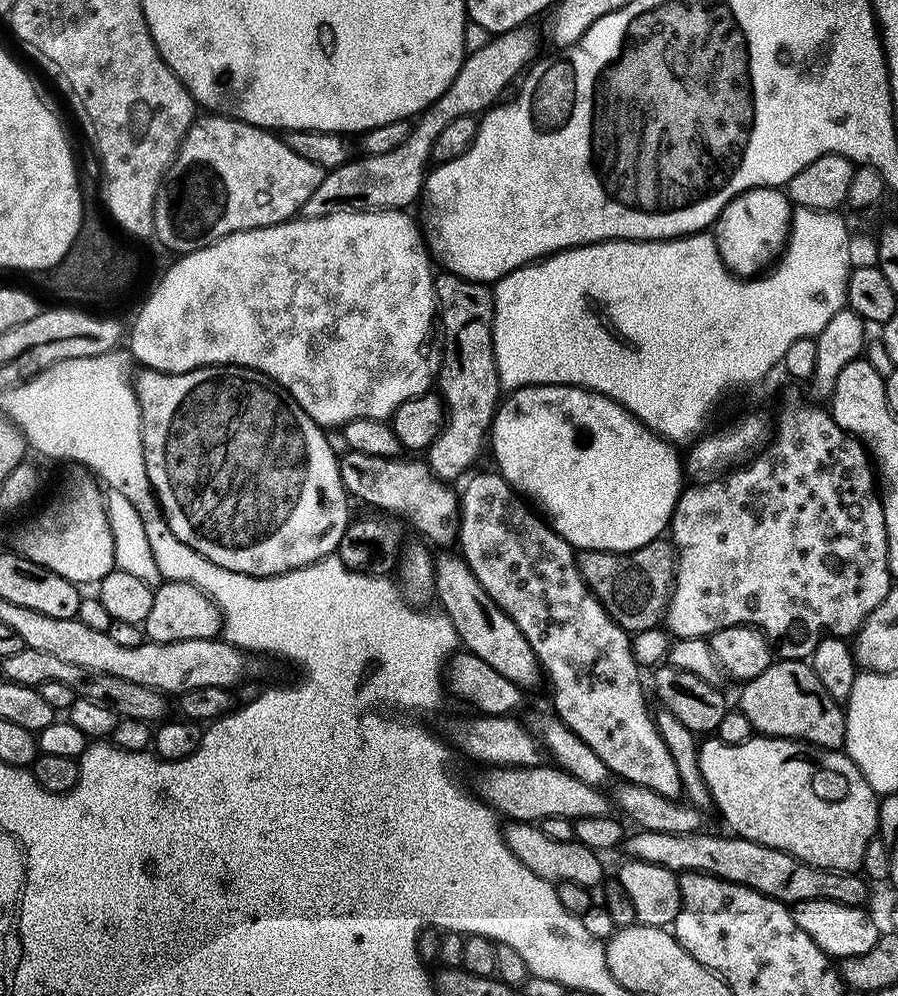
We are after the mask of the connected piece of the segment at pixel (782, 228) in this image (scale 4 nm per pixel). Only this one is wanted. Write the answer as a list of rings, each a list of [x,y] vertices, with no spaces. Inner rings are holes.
[[[779,187],[752,188],[734,197],[721,210],[714,225],[718,254],[728,270],[741,278],[759,277],[783,253],[788,243],[792,210],[793,205]]]

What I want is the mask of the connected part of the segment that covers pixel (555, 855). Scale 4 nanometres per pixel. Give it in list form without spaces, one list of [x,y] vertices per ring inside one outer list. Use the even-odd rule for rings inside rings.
[[[508,822],[503,825],[502,831],[510,854],[514,854],[526,870],[538,874],[538,878],[556,884],[577,883],[589,890],[595,889],[600,879],[599,884],[605,879],[604,864],[600,861],[603,859],[594,849],[582,846],[575,838],[570,842],[554,842],[554,838],[546,838],[540,827],[532,822]]]

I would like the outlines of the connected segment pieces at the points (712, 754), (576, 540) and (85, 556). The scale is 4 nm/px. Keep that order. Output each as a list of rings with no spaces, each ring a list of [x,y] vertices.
[[[753,735],[752,739],[742,742],[741,744],[727,744],[715,738],[708,740],[699,745],[697,754],[698,766],[700,767],[702,778],[709,792],[712,795],[712,803],[715,811],[720,811],[724,815],[724,820],[729,824],[731,831],[737,836],[744,837],[745,840],[753,840],[759,844],[765,844],[771,848],[777,848],[783,852],[788,852],[807,864],[813,864],[816,868],[831,868],[834,872],[856,872],[863,865],[866,846],[877,835],[878,825],[880,822],[880,800],[876,791],[862,778],[858,766],[847,754],[840,750],[830,748],[817,748],[810,744],[805,744],[799,740],[785,740],[778,736],[761,736]]]
[[[531,384],[529,388],[509,391],[501,399],[496,415],[492,418],[490,448],[491,444],[492,456],[496,459],[497,464],[495,467],[503,476],[504,481],[512,485],[517,493],[523,494],[529,501],[537,500],[541,508],[539,511],[546,517],[547,523],[551,524],[552,529],[576,550],[633,552],[636,548],[646,546],[652,540],[661,539],[665,535],[666,529],[671,525],[672,511],[680,497],[682,485],[685,483],[683,480],[686,479],[681,453],[676,453],[672,449],[675,447],[669,441],[650,431],[641,420],[630,415],[621,404],[614,402],[609,396],[604,396],[601,392],[594,392],[591,388],[582,388],[571,384]]]
[[[87,479],[70,481],[57,500],[50,501],[33,520],[28,520],[13,530],[10,544],[11,551],[25,556],[30,562],[38,562],[38,566],[46,566],[46,570],[54,570],[54,574],[77,586],[99,585],[100,580],[106,578],[106,574],[117,571],[114,536],[110,534],[110,518],[106,518],[104,509],[104,492],[95,479]]]

